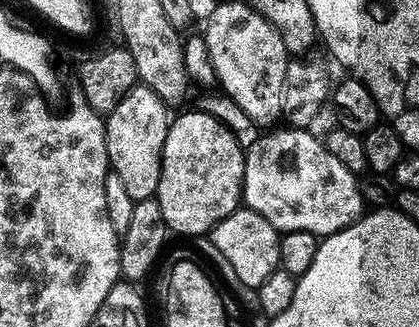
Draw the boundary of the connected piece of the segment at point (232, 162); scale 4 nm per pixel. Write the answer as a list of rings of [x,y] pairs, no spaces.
[[[204,111],[181,113],[172,118],[163,143],[161,174],[157,188],[157,202],[163,211],[165,226],[174,234],[197,237],[208,234],[220,221],[227,219],[242,204],[245,187],[245,149],[235,135],[219,119]]]

